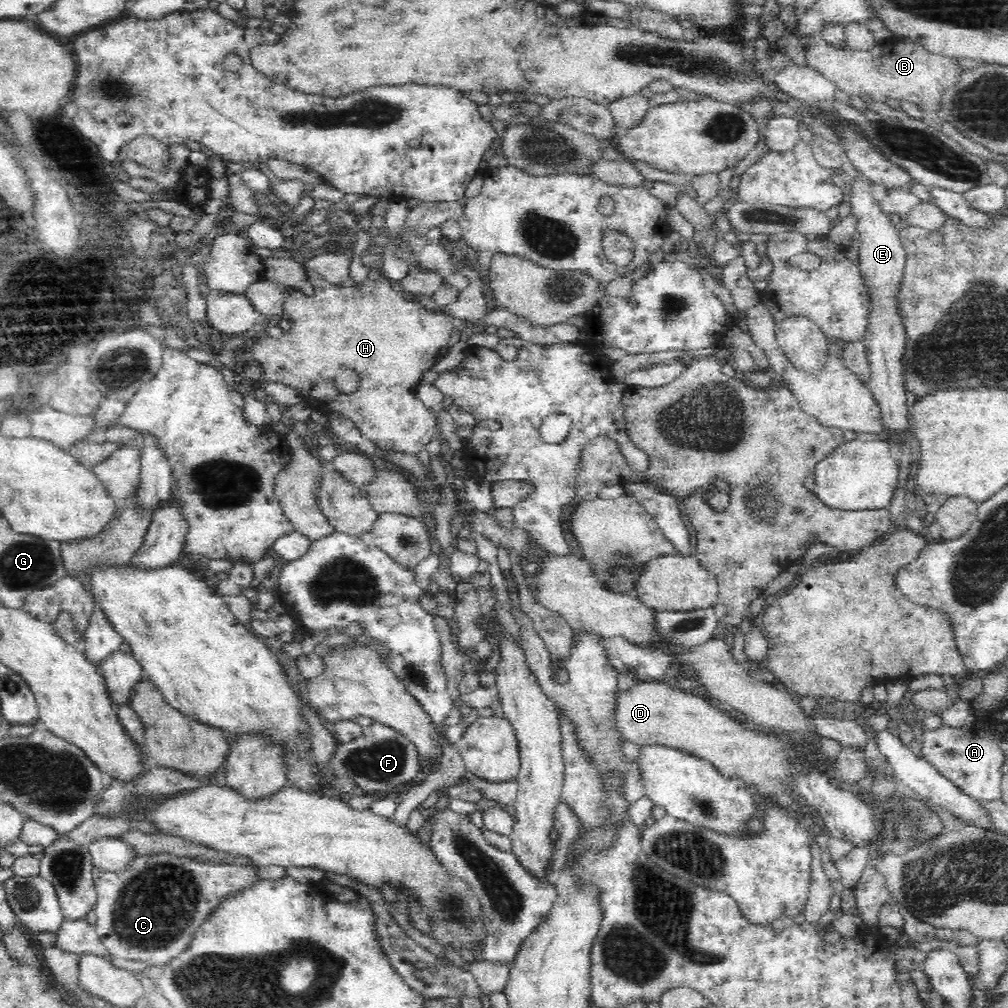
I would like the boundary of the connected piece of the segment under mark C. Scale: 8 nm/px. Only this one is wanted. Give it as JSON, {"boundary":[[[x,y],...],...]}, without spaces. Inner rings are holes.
{"boundary":[[[171,854],[138,855],[136,860],[122,872],[104,872],[93,867],[95,888],[96,932],[112,957],[143,960],[154,966],[168,964],[180,956],[191,943],[198,926],[206,921],[208,914],[218,907],[228,894],[249,887],[258,879],[258,866],[235,864],[204,864],[186,857]]]}

